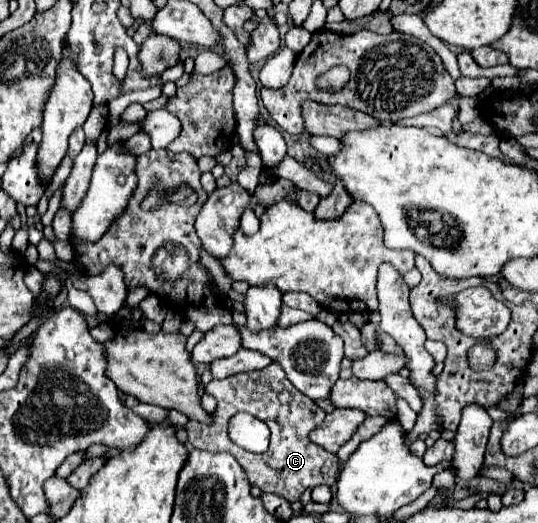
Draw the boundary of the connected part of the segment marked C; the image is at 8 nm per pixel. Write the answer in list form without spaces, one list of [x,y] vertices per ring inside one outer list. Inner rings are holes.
[[[273,362],[263,370],[233,374],[225,380],[211,380],[205,386],[205,392],[217,400],[217,408],[215,412],[211,412],[211,424],[201,424],[193,420],[187,422],[185,432],[193,448],[209,452],[231,452],[243,466],[253,486],[259,486],[263,492],[277,494],[287,502],[297,502],[307,488],[313,488],[317,484],[333,486],[337,482],[337,456],[329,454],[315,442],[309,442],[309,434],[325,420],[327,414],[285,378],[281,366]],[[237,412],[249,412],[269,426],[271,444],[267,452],[253,454],[229,440],[227,420]]]

